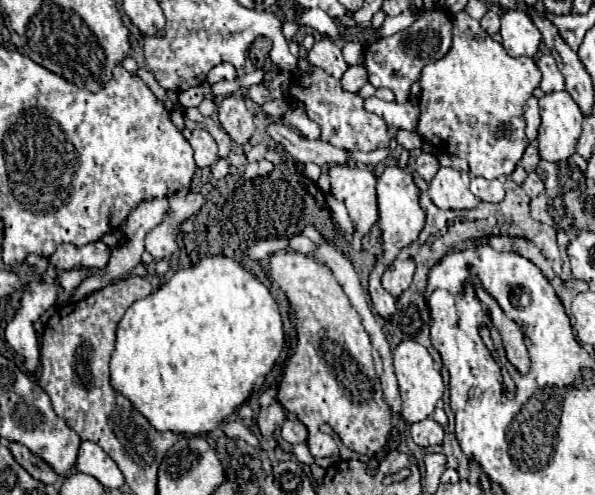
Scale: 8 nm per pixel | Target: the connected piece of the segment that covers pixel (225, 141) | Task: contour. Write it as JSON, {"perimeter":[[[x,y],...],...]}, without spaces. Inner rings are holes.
{"perimeter":[[[206,117],[202,123],[210,131],[210,135],[216,139],[216,143],[218,143],[218,155],[220,157],[228,157],[228,151],[230,151],[230,145],[232,145],[230,135],[214,119],[210,119],[210,117]]]}

